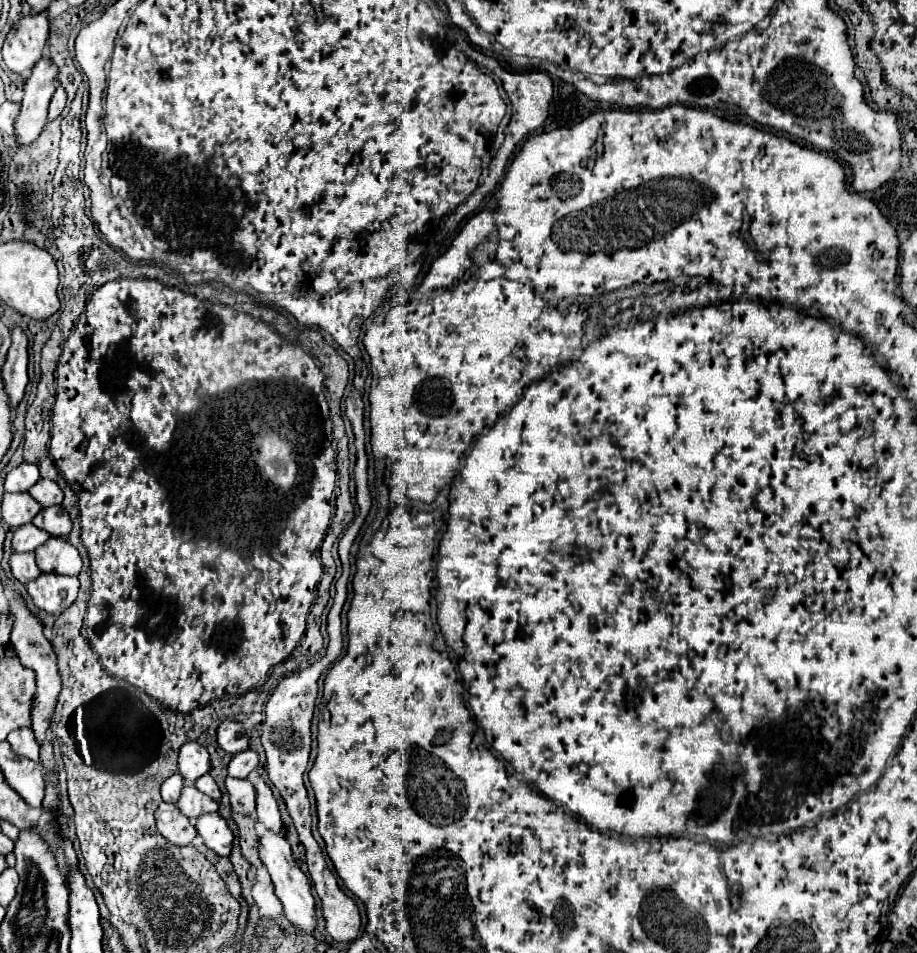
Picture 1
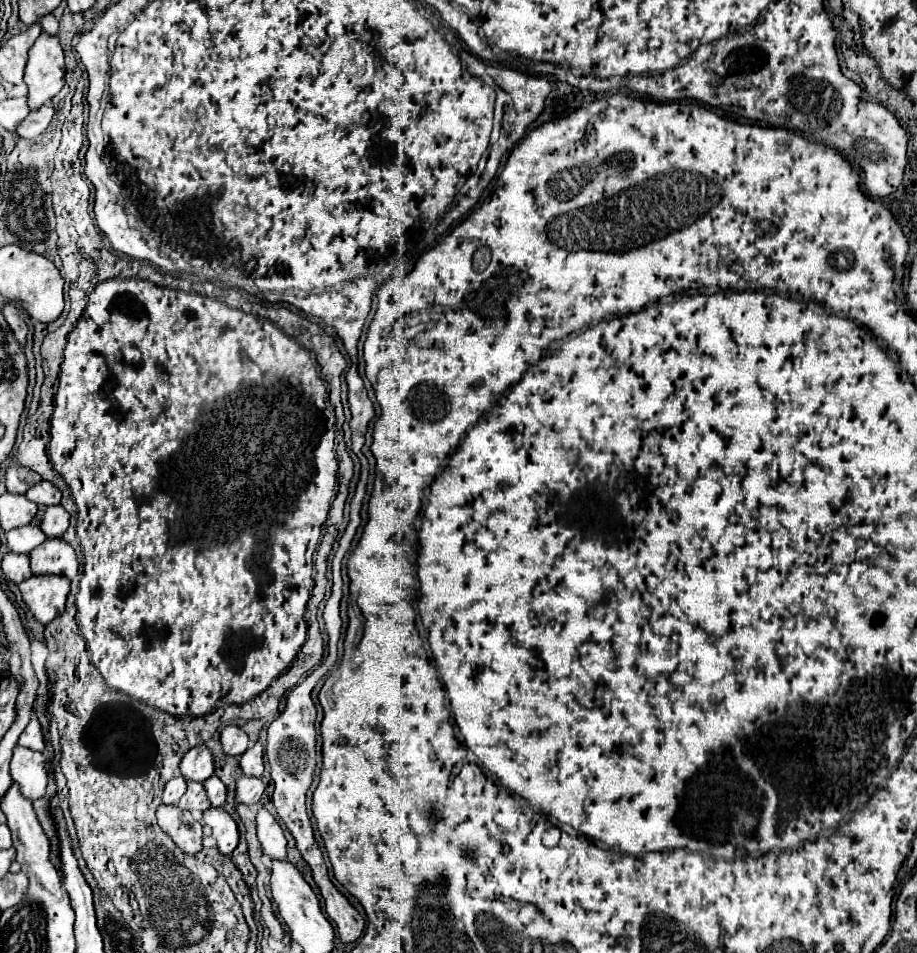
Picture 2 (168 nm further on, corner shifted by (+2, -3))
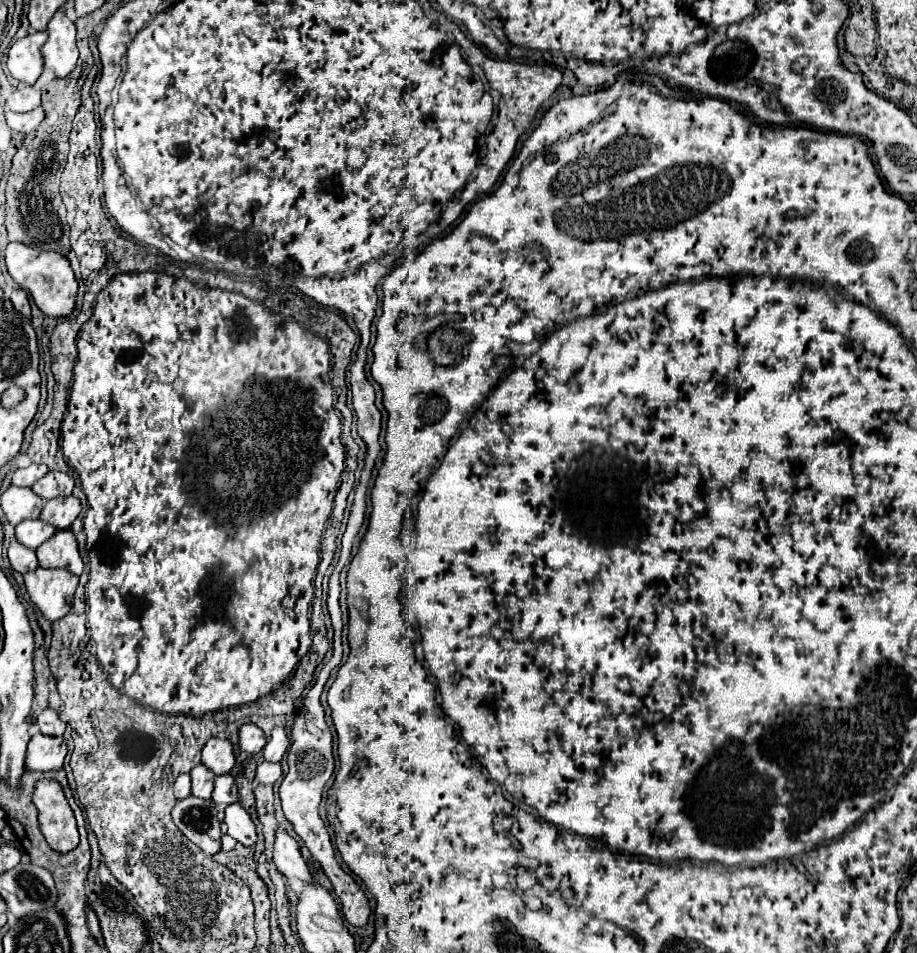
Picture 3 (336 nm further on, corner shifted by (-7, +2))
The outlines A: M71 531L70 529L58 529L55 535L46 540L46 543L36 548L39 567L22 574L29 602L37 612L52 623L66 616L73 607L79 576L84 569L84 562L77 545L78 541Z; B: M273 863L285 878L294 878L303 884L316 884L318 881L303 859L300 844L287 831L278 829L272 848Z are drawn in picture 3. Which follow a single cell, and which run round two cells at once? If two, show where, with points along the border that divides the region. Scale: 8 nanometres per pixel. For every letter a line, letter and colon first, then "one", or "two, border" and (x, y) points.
A: two, border (39, 567), (66, 568), (78, 577)
B: one

